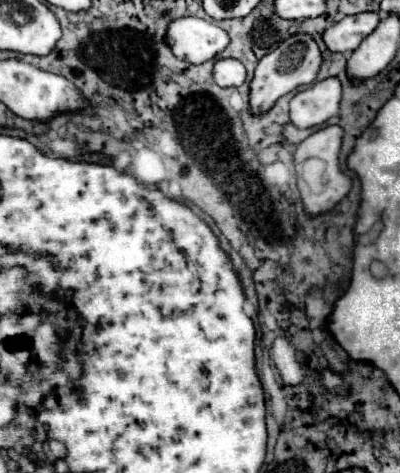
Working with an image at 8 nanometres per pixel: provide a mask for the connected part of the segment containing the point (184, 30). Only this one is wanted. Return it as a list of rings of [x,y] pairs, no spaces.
[[[179,18],[169,24],[167,42],[177,58],[203,64],[229,46],[229,34],[201,18]]]

